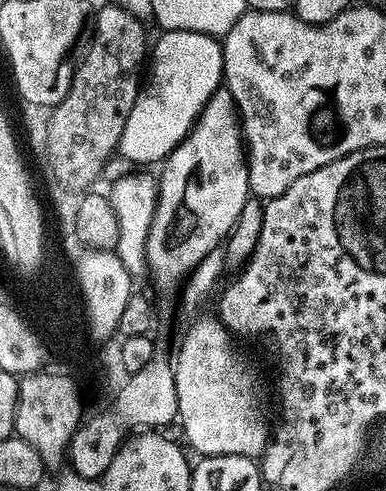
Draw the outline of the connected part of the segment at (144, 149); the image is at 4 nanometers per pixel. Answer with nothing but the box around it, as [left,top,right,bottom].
[117,30,224,165]

